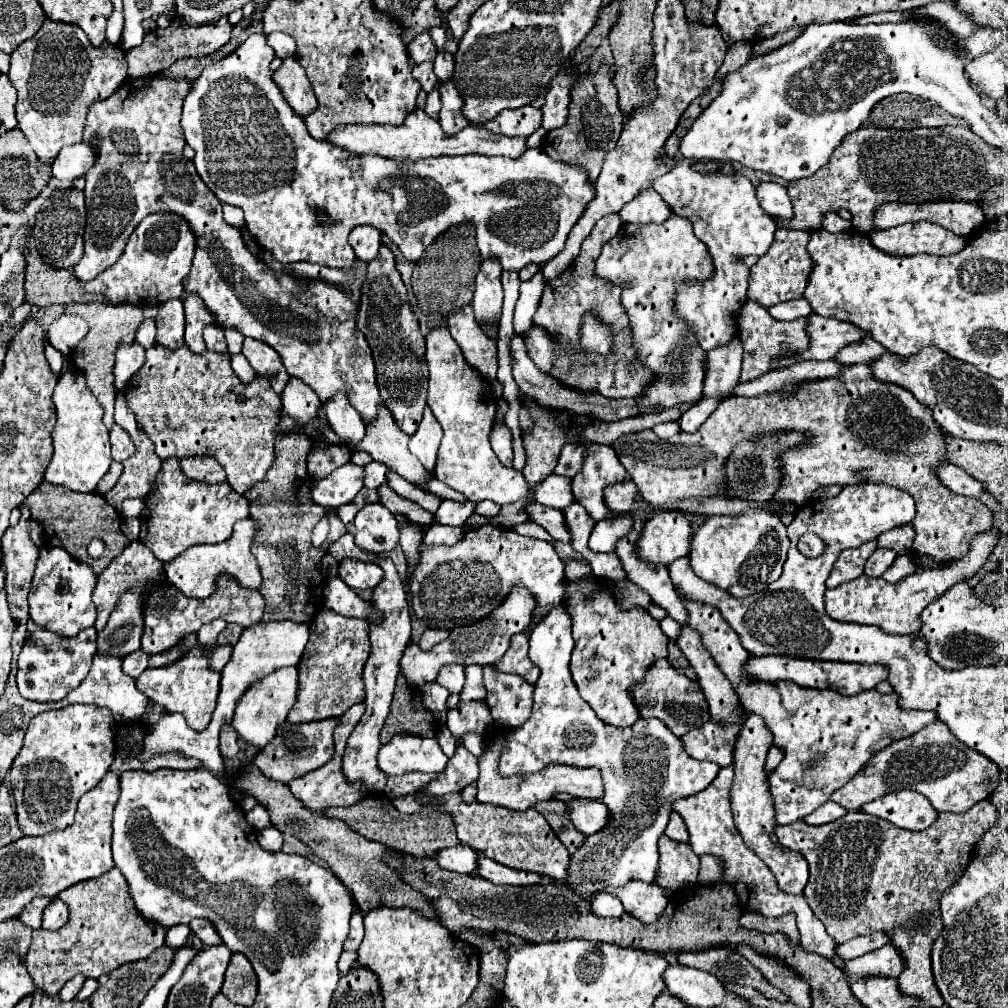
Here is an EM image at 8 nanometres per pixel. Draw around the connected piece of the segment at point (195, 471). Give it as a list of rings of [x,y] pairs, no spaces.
[[[212,457],[182,459],[182,471],[184,475],[198,479],[198,481],[206,481],[206,483],[224,483],[226,481],[224,467]]]

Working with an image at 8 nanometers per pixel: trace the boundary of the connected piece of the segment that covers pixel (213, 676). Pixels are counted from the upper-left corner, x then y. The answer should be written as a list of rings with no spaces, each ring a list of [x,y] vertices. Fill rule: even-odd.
[[[196,643],[172,665],[146,669],[136,679],[140,691],[144,691],[150,701],[160,703],[168,713],[182,713],[194,731],[204,731],[212,719],[212,713],[216,709],[216,697],[218,697],[218,681],[220,681],[220,673],[210,669],[208,651],[202,649],[200,643]]]

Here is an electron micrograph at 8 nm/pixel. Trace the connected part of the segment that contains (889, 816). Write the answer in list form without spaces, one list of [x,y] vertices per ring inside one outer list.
[[[912,791],[886,795],[884,799],[868,803],[868,807],[864,807],[862,811],[908,831],[924,831],[938,819],[938,811],[928,803],[928,799]]]

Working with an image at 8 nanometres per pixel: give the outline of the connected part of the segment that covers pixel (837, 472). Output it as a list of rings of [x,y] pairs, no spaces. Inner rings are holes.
[[[844,365],[842,371],[836,377],[828,379],[812,379],[800,383],[796,389],[782,393],[764,393],[758,397],[726,397],[718,403],[718,407],[710,413],[710,417],[702,423],[702,427],[688,435],[678,433],[670,439],[660,439],[652,429],[644,429],[638,433],[628,433],[618,437],[612,447],[628,471],[628,479],[636,483],[638,491],[648,499],[648,503],[676,503],[680,499],[688,497],[712,497],[712,495],[724,495],[724,473],[722,465],[724,459],[732,453],[732,447],[744,439],[754,439],[760,433],[770,431],[804,431],[810,435],[808,441],[802,445],[786,451],[782,455],[784,465],[784,481],[780,489],[776,491],[776,499],[786,499],[796,505],[806,505],[812,497],[812,493],[818,487],[824,485],[856,485],[866,481],[880,481],[886,485],[894,485],[898,489],[908,491],[916,501],[916,511],[920,515],[914,517],[914,553],[926,555],[934,563],[952,561],[964,555],[968,551],[968,539],[980,531],[988,531],[992,527],[994,519],[990,509],[976,499],[952,495],[940,479],[934,475],[934,467],[944,461],[944,443],[940,443],[940,427],[936,427],[936,421],[928,413],[928,407],[922,403],[916,403],[914,395],[904,391],[902,387],[890,385],[890,383],[876,383],[876,379],[870,377],[868,365]]]

